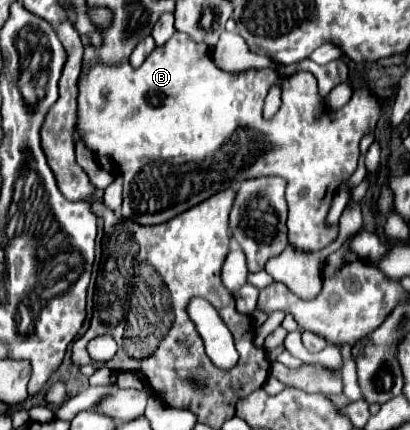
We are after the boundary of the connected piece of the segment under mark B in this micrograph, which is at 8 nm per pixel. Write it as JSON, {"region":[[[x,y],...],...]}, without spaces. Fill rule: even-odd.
{"region":[[[176,31],[162,47],[154,47],[152,55],[146,57],[146,61],[138,69],[132,69],[130,61],[122,61],[120,65],[96,65],[94,63],[82,71],[82,75],[78,79],[78,111],[76,111],[76,137],[74,137],[74,141],[84,141],[84,147],[90,149],[92,153],[108,155],[112,161],[116,161],[116,165],[124,177],[122,217],[136,221],[138,225],[160,225],[160,221],[170,221],[172,217],[180,215],[184,209],[190,209],[192,205],[196,205],[200,201],[208,199],[210,195],[222,191],[224,187],[236,187],[238,183],[242,183],[248,177],[258,177],[258,175],[268,175],[268,173],[284,177],[288,181],[286,197],[292,197],[292,209],[288,209],[288,241],[292,247],[302,249],[302,251],[320,251],[330,241],[334,241],[338,235],[338,227],[324,227],[326,213],[330,209],[330,203],[336,195],[338,185],[356,171],[358,155],[360,155],[358,143],[364,135],[374,131],[378,117],[380,117],[380,103],[368,85],[356,87],[352,99],[340,111],[328,111],[324,107],[320,95],[318,95],[318,83],[316,83],[316,77],[312,73],[300,71],[292,77],[278,77],[278,73],[274,69],[264,69],[264,71],[250,71],[250,75],[242,75],[242,73],[240,75],[228,75],[212,63],[210,53],[208,53],[208,45],[196,43],[190,37],[186,37],[186,33]],[[274,83],[282,85],[282,107],[278,109],[278,113],[270,121],[266,121],[262,117],[262,105],[264,105],[264,97],[266,97],[268,89]]]}

